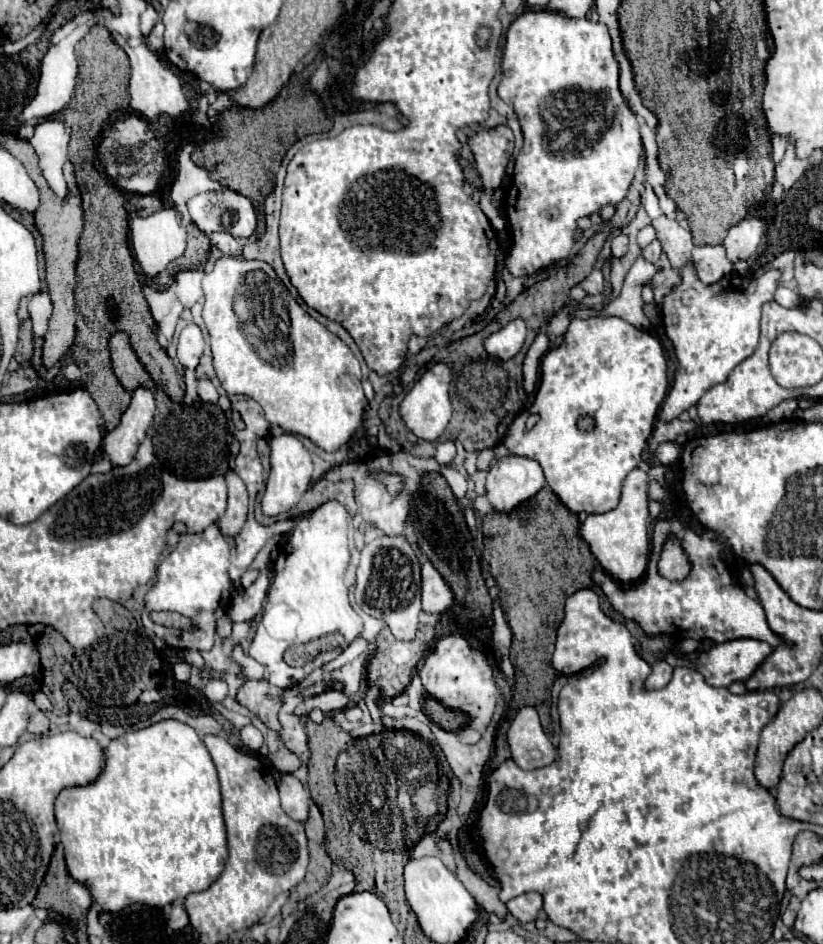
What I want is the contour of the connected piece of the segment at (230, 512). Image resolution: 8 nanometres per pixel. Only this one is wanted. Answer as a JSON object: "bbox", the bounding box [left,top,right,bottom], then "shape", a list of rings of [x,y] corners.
{"bbox":[216,470,248,536],"shape":[[[234,470],[226,472],[226,484],[228,484],[228,508],[216,524],[222,530],[222,534],[236,536],[248,516],[248,490]]]}

